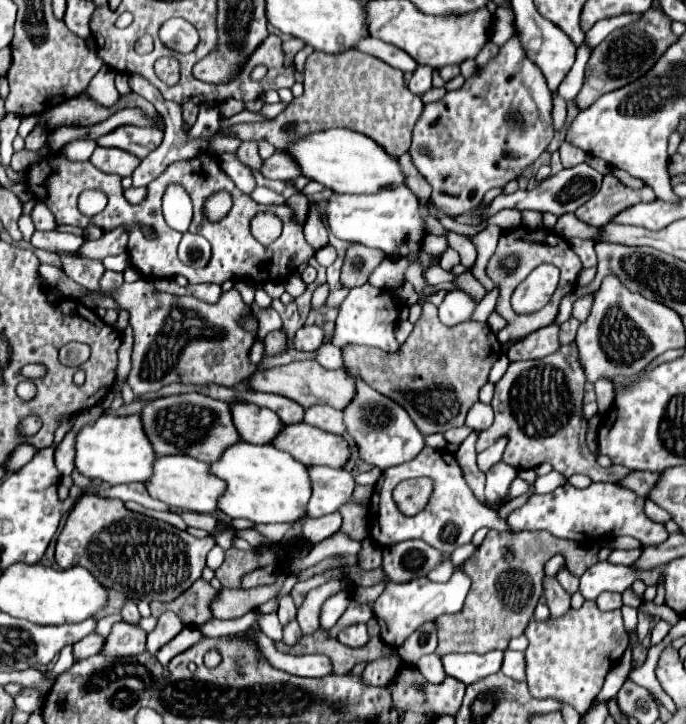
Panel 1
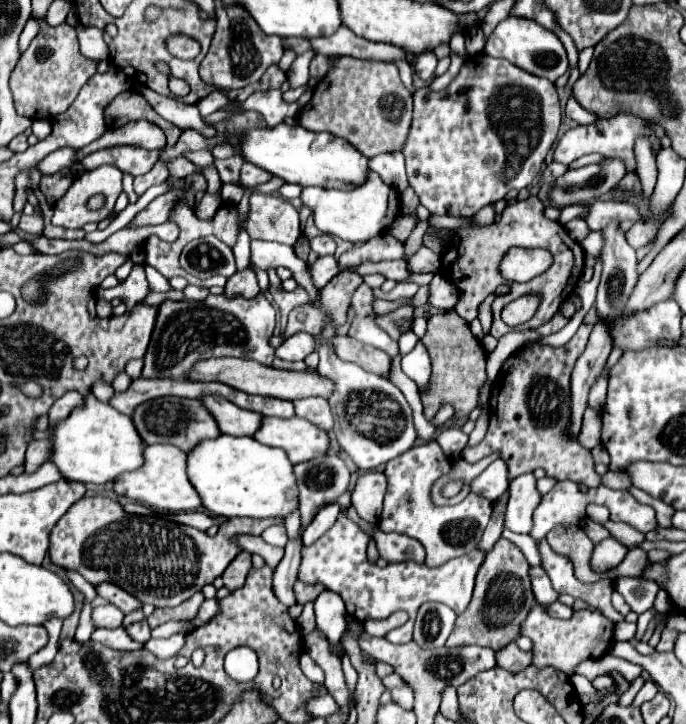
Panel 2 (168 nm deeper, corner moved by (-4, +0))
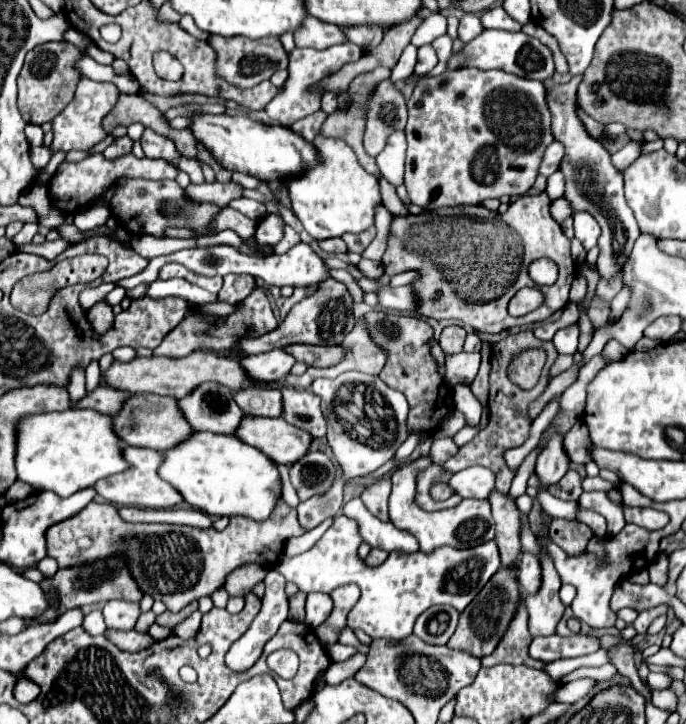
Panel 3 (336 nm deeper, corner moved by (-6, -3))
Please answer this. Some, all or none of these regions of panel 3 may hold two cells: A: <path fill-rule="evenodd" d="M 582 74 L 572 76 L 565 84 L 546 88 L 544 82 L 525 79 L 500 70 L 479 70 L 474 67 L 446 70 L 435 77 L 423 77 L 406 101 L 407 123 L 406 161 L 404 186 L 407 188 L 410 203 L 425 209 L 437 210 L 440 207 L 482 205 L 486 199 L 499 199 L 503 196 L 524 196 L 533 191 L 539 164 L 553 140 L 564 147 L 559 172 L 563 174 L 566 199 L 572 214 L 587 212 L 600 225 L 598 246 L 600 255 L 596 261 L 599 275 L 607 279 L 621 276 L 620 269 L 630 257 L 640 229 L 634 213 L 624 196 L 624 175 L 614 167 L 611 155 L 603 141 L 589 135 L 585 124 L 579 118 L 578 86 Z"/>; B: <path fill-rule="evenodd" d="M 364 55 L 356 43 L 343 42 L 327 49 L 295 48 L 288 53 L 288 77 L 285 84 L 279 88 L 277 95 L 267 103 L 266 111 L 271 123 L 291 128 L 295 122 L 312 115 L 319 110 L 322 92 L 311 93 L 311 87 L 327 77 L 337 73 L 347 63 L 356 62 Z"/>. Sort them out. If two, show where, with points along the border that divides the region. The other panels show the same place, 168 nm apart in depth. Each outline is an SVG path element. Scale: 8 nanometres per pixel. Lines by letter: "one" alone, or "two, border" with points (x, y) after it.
A: two, border (546, 88), (545, 104), (551, 115), (550, 133), (554, 139)
B: one

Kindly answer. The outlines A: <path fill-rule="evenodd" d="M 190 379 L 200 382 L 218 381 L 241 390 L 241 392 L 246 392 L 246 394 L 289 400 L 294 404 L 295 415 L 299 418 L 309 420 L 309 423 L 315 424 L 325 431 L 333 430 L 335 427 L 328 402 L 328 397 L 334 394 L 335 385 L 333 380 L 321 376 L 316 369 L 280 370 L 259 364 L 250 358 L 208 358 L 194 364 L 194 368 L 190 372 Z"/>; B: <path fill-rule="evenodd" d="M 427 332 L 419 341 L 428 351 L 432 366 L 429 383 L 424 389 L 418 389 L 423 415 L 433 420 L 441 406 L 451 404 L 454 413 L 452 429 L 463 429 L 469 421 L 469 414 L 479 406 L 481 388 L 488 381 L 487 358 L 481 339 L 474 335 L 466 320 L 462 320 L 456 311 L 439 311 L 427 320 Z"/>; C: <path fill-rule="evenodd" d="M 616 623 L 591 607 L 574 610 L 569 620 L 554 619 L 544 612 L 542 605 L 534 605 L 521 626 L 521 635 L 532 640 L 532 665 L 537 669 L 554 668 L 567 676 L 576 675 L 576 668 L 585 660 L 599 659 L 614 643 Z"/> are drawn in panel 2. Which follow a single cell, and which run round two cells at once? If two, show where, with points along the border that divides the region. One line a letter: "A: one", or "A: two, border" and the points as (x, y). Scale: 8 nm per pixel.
A: two, border (327, 399), (325, 397), (312, 396), (292, 401)
B: one
C: one

